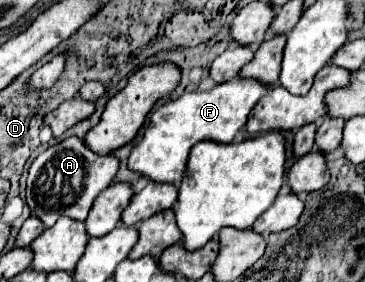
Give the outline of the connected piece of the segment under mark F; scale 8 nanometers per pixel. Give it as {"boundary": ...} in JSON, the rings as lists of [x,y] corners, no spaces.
{"boundary":[[[237,76],[235,80],[217,84],[213,90],[191,92],[179,96],[177,100],[165,102],[153,114],[149,114],[143,138],[133,146],[127,158],[127,168],[153,182],[179,186],[183,168],[187,168],[187,152],[203,140],[221,144],[231,142],[237,130],[245,126],[249,112],[267,90],[269,88],[257,80],[245,80]]]}

